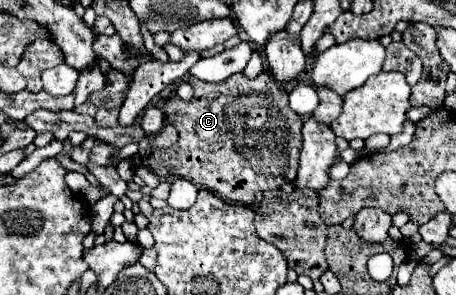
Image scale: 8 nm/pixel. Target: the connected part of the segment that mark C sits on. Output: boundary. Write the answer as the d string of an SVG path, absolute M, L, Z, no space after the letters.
M267 72L249 80L233 74L223 82L187 80L195 94L191 100L171 96L163 106L165 120L179 132L177 144L153 150L149 166L157 176L171 174L193 180L199 188L209 188L225 202L253 204L257 192L279 190L297 176L297 156L301 148L303 120L289 108L287 90L277 88Z

